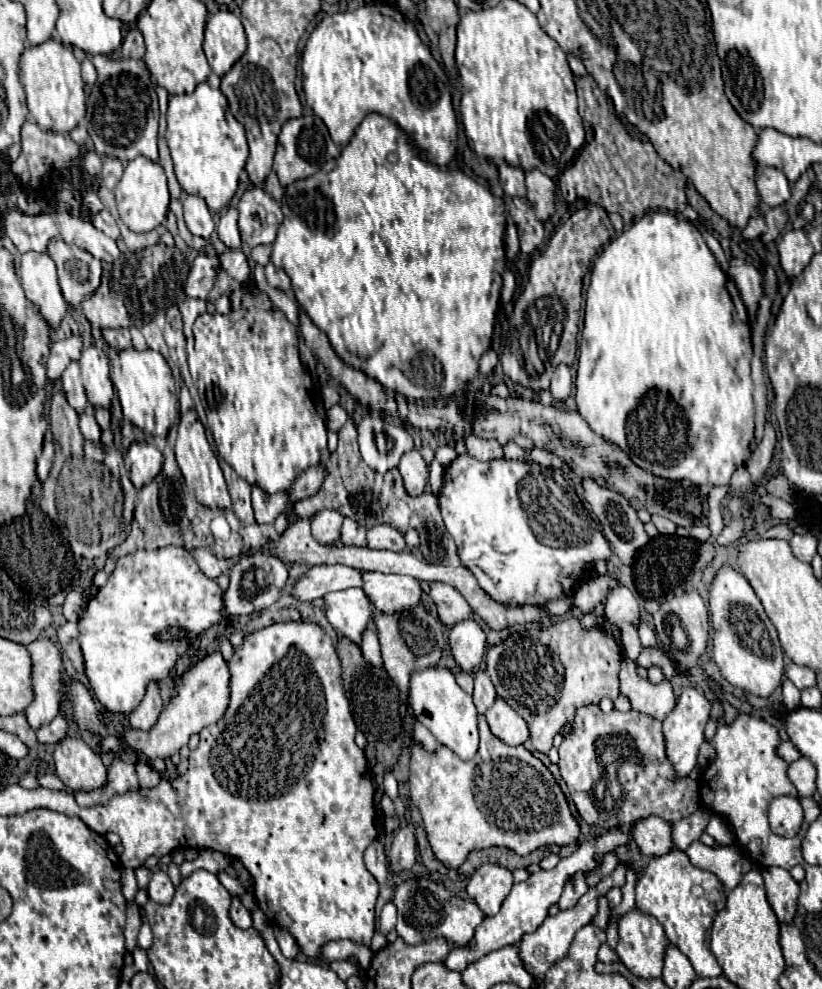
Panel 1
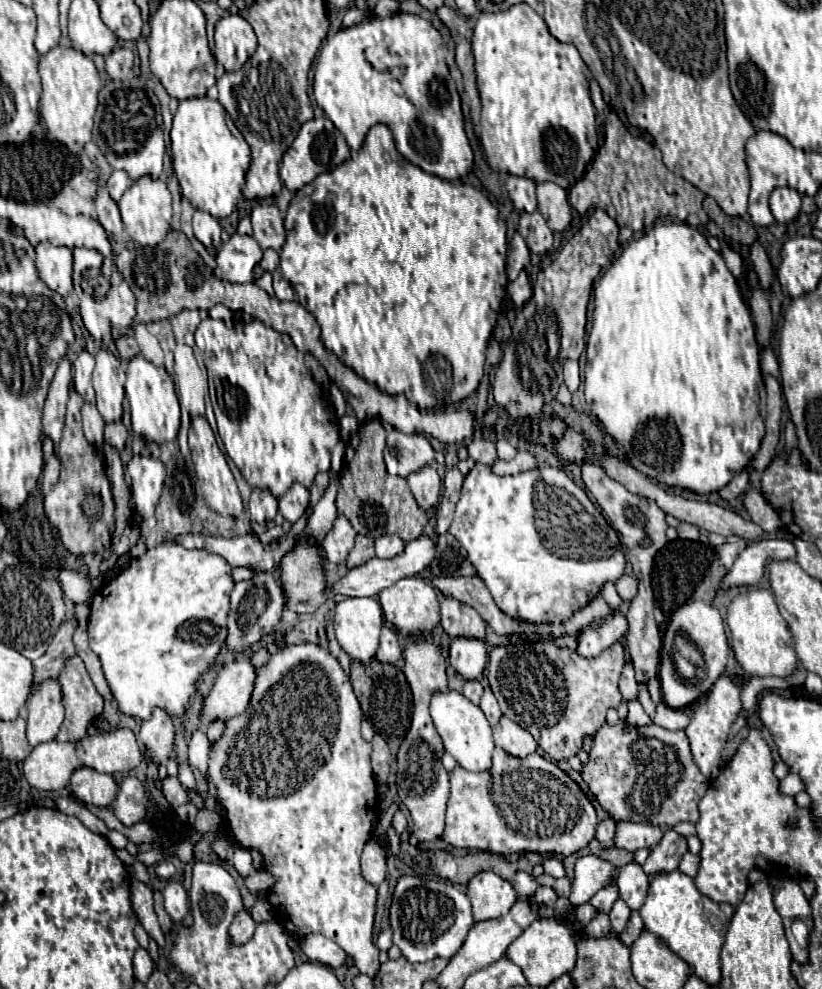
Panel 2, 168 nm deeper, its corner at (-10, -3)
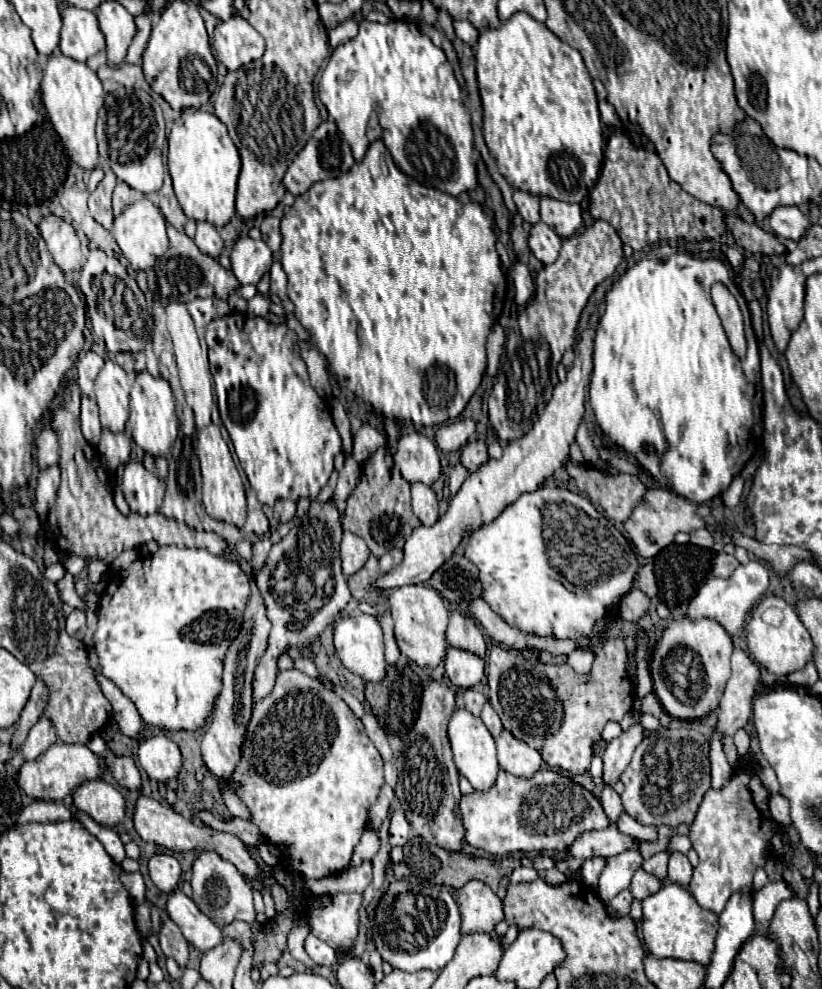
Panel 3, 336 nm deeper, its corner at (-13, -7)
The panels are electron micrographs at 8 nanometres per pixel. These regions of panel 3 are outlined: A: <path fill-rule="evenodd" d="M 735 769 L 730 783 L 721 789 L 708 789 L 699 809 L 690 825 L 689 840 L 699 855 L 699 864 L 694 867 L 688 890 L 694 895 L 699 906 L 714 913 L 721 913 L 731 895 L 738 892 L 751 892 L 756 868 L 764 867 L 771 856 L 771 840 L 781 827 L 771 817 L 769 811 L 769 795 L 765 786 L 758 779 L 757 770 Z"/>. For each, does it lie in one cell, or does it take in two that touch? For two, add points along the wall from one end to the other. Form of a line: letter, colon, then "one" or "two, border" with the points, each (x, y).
A: one

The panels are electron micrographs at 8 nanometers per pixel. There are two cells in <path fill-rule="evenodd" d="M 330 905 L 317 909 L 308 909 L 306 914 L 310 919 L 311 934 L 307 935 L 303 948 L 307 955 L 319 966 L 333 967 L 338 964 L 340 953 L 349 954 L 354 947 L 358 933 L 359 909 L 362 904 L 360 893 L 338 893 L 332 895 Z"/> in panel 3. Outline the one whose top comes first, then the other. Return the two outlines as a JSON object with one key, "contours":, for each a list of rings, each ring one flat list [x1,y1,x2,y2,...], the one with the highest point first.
{"contours":[[[353,892,338,893,331,897,330,905,307,910,311,934,327,943,336,952,349,954,358,935,362,896]],[[313,934,307,935,303,948,305,948,307,955,319,966,333,967,338,964,340,953]]]}

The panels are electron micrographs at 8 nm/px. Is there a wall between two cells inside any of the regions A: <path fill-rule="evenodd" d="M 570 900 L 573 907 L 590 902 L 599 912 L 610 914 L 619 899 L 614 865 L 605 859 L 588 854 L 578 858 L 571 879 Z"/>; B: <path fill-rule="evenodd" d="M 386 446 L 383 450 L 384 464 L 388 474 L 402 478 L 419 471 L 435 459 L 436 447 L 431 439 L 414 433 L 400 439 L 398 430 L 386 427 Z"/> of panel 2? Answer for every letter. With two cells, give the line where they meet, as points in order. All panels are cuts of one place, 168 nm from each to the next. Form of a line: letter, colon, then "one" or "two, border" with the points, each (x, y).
A: two, border (615, 875), (602, 888), (589, 901)
B: one

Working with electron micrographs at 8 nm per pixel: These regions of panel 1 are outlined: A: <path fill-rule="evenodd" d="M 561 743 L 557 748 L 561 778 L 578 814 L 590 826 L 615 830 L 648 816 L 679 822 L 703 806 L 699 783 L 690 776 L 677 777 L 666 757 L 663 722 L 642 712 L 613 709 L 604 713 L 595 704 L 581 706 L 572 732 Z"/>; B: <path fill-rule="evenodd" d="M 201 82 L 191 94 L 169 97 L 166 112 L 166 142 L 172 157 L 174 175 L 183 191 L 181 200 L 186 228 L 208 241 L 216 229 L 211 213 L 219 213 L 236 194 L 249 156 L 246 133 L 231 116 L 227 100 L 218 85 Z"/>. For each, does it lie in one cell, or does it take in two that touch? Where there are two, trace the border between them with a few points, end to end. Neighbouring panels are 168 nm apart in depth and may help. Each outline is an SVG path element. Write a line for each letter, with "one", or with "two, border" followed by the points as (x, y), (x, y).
A: one
B: two, border (183, 193), (199, 195), (211, 212)

